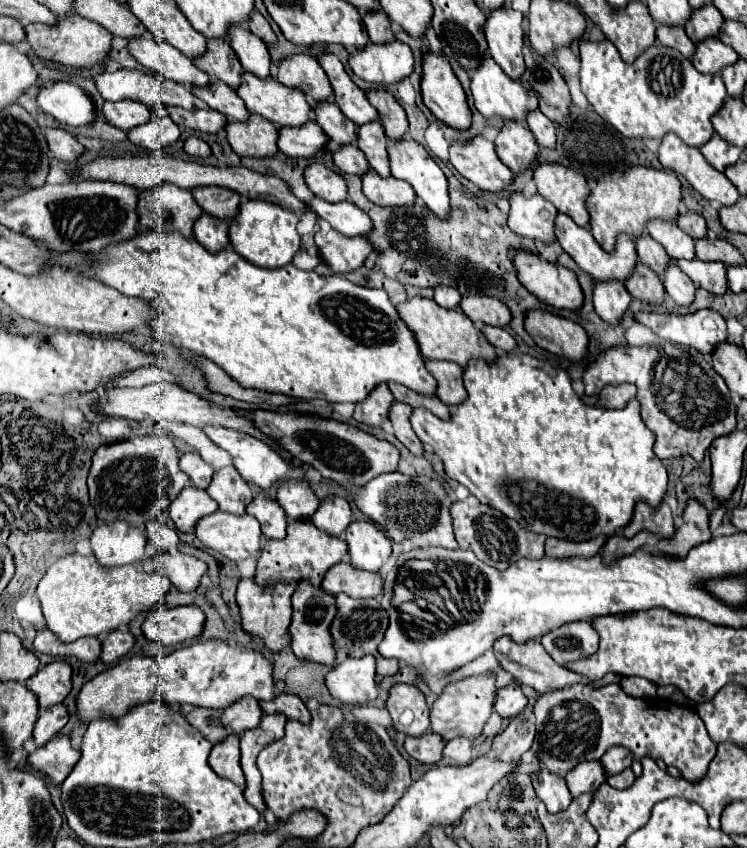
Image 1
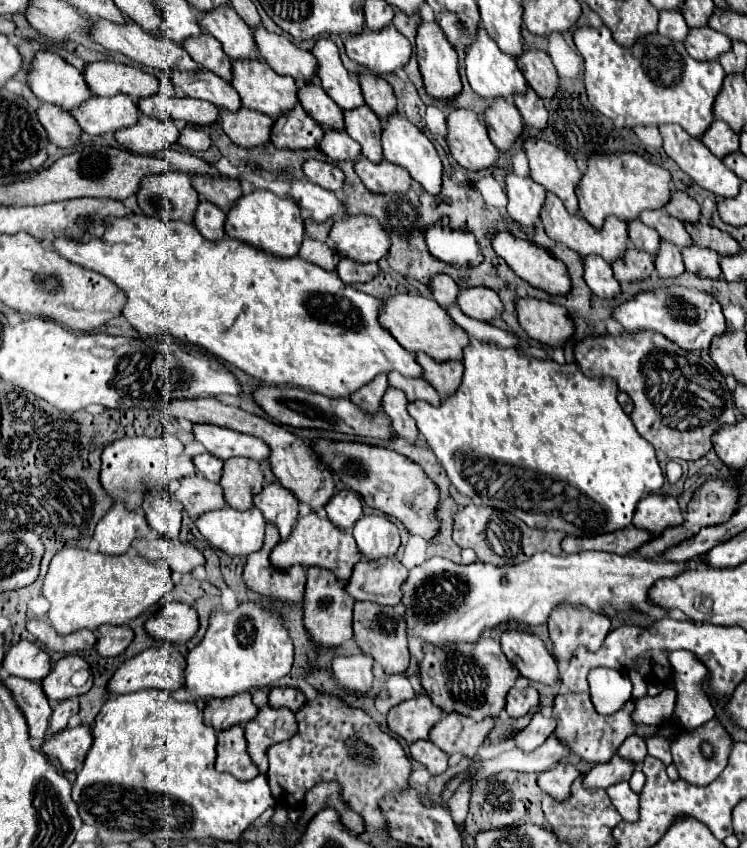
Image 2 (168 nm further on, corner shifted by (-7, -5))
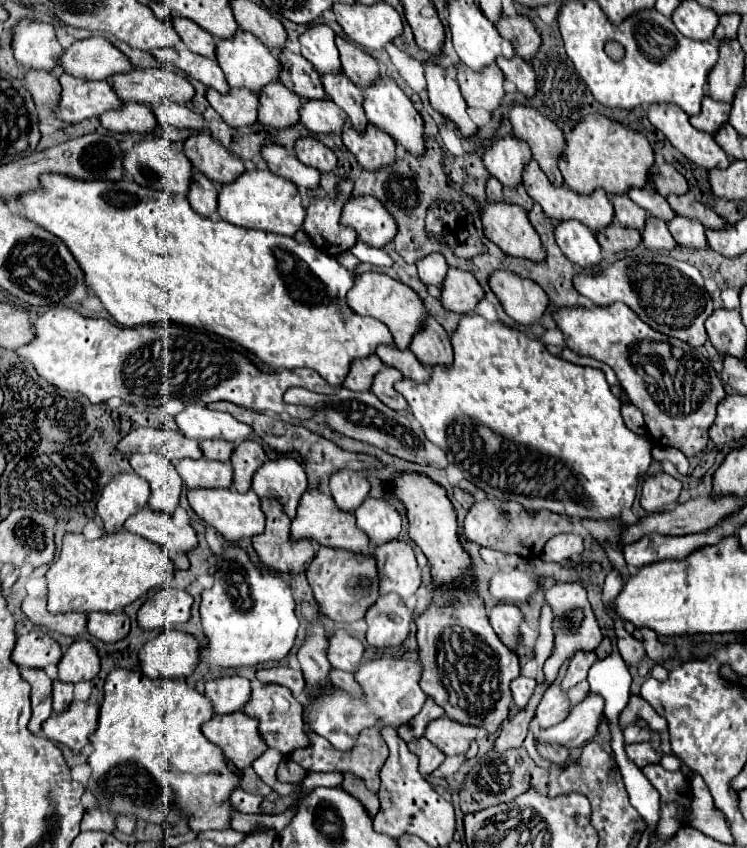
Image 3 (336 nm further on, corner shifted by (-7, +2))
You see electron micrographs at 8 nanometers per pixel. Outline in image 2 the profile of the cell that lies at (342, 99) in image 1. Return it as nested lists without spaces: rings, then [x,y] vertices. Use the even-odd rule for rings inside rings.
[[[319,38],[311,50],[317,58],[317,76],[321,88],[341,106],[341,108],[355,108],[363,106],[363,94],[359,82],[349,76],[345,66],[341,64],[339,50],[333,40]]]

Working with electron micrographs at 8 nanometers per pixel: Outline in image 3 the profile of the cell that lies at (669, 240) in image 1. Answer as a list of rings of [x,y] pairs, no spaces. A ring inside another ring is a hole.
[[[647,185],[645,189],[631,189],[627,193],[639,207],[643,207],[649,215],[663,219],[663,221],[671,221],[671,217],[675,217],[675,211],[669,207],[667,199],[661,197],[653,185]]]

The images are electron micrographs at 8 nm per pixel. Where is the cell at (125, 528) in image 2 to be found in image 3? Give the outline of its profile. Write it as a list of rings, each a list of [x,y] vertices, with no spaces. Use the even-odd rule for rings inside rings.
[[[121,473],[103,489],[97,501],[97,515],[103,519],[107,533],[117,533],[123,523],[147,507],[149,485],[135,473]]]

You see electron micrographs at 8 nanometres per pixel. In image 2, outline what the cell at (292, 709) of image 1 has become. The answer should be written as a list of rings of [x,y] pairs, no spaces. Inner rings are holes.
[[[273,686],[269,690],[269,704],[275,708],[285,706],[285,708],[291,708],[293,712],[297,712],[305,704],[305,694],[291,686]]]

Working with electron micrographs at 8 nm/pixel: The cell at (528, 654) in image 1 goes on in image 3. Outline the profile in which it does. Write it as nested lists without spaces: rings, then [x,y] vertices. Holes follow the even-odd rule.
[[[497,603],[493,611],[489,613],[489,623],[499,635],[499,639],[509,647],[517,649],[519,647],[519,625],[525,621],[523,613],[519,607],[513,603]]]

